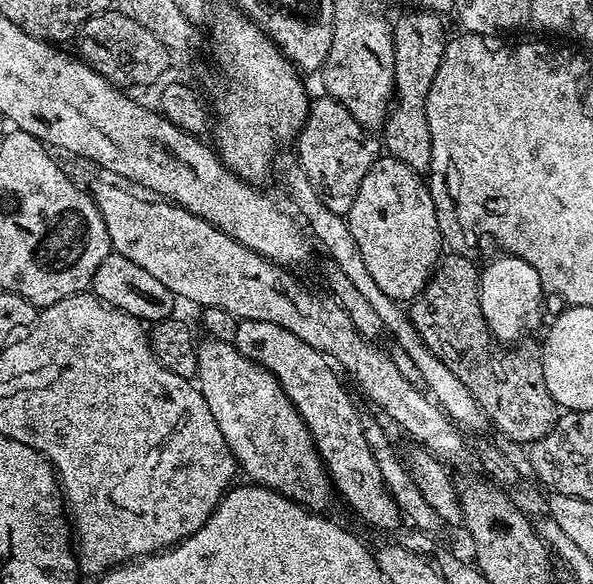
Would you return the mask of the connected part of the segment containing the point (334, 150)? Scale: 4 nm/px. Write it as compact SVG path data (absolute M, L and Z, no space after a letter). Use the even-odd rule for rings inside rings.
M329 96L321 97L315 97L310 103L310 111L296 139L296 157L320 200L324 200L332 212L346 216L352 208L352 200L356 200L356 192L360 192L364 176L380 157L380 142L358 123L344 104Z

